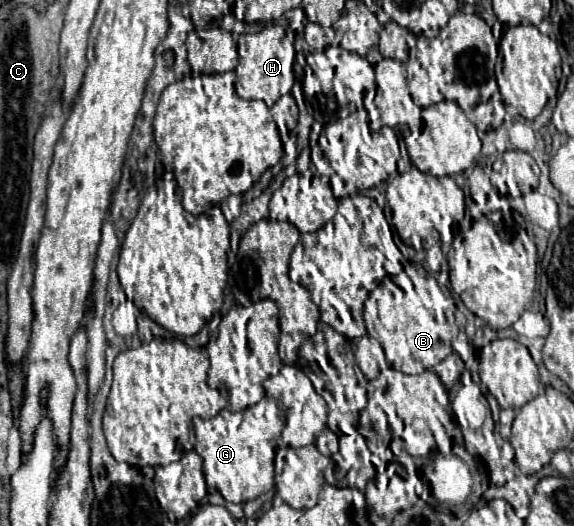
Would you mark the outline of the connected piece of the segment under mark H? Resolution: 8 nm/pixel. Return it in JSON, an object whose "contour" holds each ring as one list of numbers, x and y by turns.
{"contour":[[278,24,264,26,257,33,239,36,237,52,240,62,236,67,236,76,238,76,238,94,244,100,264,100,270,108,280,96,291,92,296,80,293,69,296,61,294,40,295,33]]}

